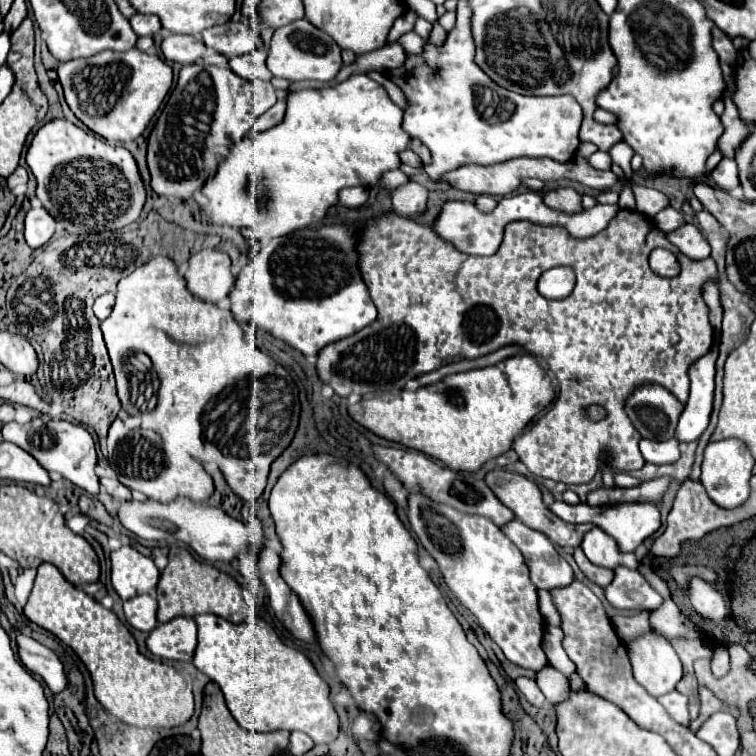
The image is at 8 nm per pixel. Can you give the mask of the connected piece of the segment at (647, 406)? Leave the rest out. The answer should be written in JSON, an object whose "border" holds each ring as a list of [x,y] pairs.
{"border":[[[638,387],[628,401],[626,413],[640,435],[652,441],[668,441],[674,437],[678,417],[684,405],[668,395],[662,387]]]}

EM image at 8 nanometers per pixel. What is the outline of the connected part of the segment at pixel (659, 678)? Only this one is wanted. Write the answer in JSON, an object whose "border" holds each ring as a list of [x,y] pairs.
{"border":[[[646,633],[642,637],[638,637],[636,641],[628,643],[628,655],[634,667],[634,679],[652,695],[652,697],[660,697],[666,695],[670,691],[676,689],[676,683],[682,679],[682,663],[676,655],[676,651],[672,649],[672,645],[654,633]]]}

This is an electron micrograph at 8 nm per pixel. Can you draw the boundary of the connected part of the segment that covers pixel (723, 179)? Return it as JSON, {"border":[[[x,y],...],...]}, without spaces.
{"border":[[[724,157],[724,159],[718,163],[718,167],[710,173],[710,177],[714,179],[714,183],[716,183],[720,189],[726,189],[726,191],[732,191],[734,187],[740,185],[736,161],[734,161],[734,159],[728,159],[728,157]]]}

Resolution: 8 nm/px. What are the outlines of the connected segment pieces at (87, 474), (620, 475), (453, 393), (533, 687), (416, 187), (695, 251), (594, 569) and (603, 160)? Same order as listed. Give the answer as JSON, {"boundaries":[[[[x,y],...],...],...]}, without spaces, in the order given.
{"boundaries":[[[[36,417],[34,421],[20,425],[20,423],[6,423],[4,429],[4,439],[10,443],[16,443],[18,447],[22,447],[24,451],[28,451],[32,457],[42,455],[42,467],[46,471],[56,471],[62,477],[66,477],[68,481],[72,481],[74,485],[78,485],[80,489],[88,491],[90,495],[98,495],[100,491],[100,481],[98,475],[94,471],[96,463],[98,463],[98,455],[96,455],[96,447],[94,447],[94,439],[88,433],[86,427],[82,425],[74,425],[68,421],[56,421],[56,419],[44,419],[44,417]]],[[[618,472],[614,477],[615,485],[618,487],[638,487],[642,481],[626,472]]],[[[522,353],[518,357],[504,359],[490,367],[448,375],[442,381],[418,387],[416,391],[402,391],[400,395],[390,399],[374,397],[368,401],[358,401],[354,405],[348,405],[348,413],[354,421],[358,421],[362,427],[370,429],[378,437],[422,451],[446,463],[454,471],[478,471],[486,459],[506,453],[512,447],[514,437],[532,421],[532,417],[540,409],[546,409],[546,405],[552,399],[554,399],[552,379],[546,377],[546,371],[540,367],[534,355]]],[[[520,677],[520,679],[516,679],[516,687],[524,693],[524,697],[528,699],[530,705],[534,705],[534,707],[542,707],[542,703],[544,703],[544,695],[542,695],[542,691],[538,689],[538,685],[536,685],[534,679]]],[[[408,181],[406,185],[396,187],[396,191],[392,193],[392,205],[398,215],[416,215],[424,211],[426,197],[428,191],[424,185],[416,181]]],[[[686,223],[682,227],[678,227],[676,231],[668,233],[668,239],[690,259],[706,259],[710,257],[710,245],[708,241],[702,237],[700,229]]],[[[580,547],[574,549],[574,561],[576,561],[576,565],[580,567],[580,571],[582,571],[592,583],[596,583],[596,585],[600,585],[600,587],[610,585],[610,581],[614,579],[614,571],[604,569],[604,567],[598,567],[598,565],[592,565],[592,563],[586,559],[586,555],[584,555],[584,551],[582,551]]],[[[596,151],[588,161],[590,161],[592,165],[596,165],[596,169],[610,169],[610,165],[612,165],[610,155],[604,153],[604,151]]]]}

